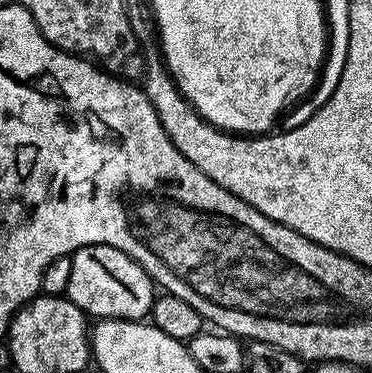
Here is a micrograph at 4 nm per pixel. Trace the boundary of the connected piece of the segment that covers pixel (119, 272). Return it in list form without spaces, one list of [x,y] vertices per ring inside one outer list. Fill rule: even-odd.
[[[89,244],[70,256],[72,275],[64,293],[87,317],[104,320],[142,322],[153,313],[156,285],[135,260],[124,250],[103,244]],[[98,316],[98,317],[94,317]]]

